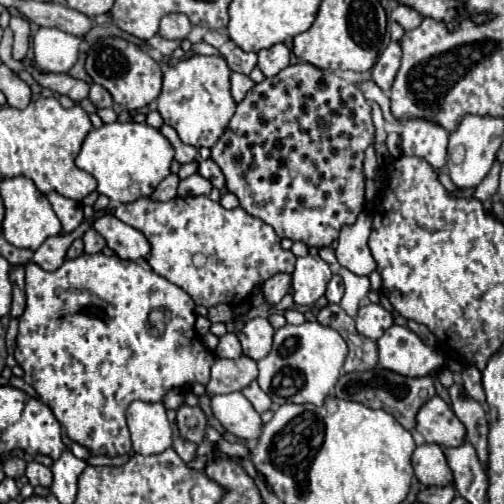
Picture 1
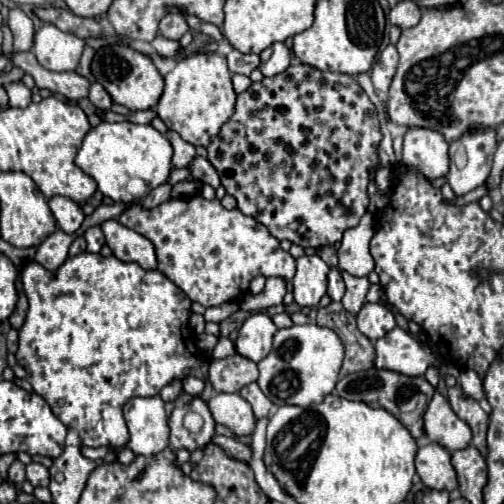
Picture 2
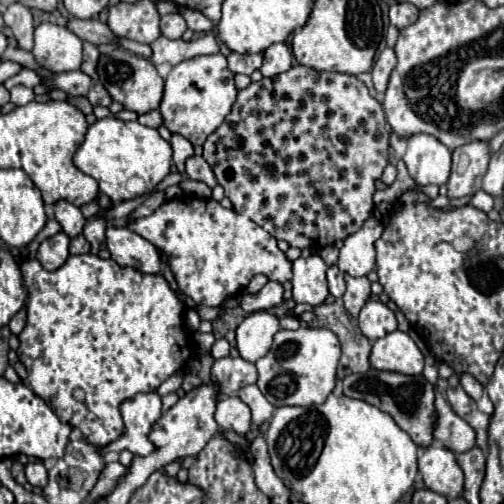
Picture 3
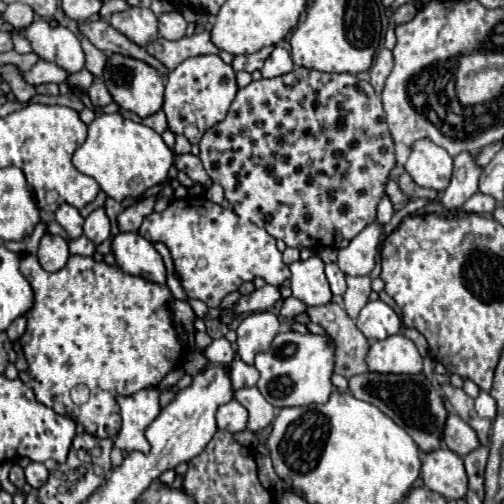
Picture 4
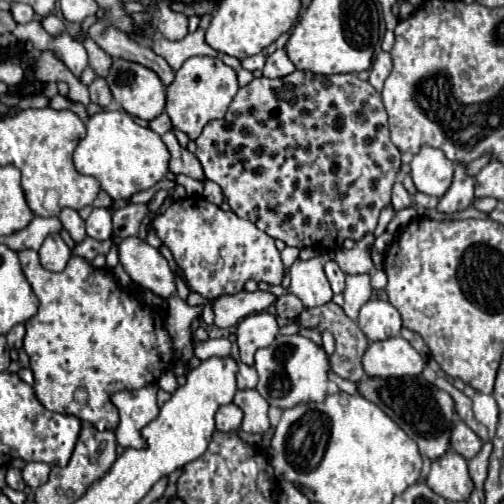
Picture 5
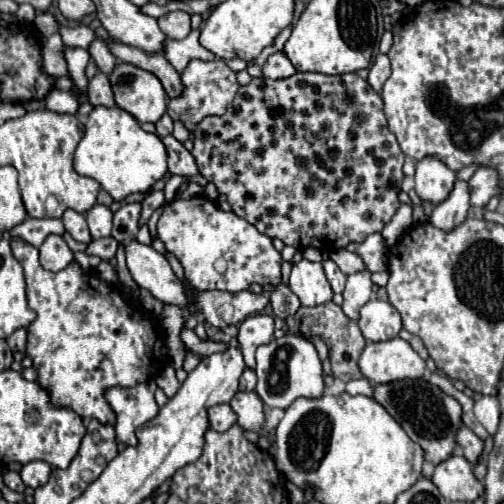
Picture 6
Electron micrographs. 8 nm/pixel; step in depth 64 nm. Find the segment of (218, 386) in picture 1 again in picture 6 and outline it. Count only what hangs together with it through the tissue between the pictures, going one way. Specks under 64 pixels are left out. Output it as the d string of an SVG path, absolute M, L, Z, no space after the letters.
M250 368L244 370L244 374L240 378L240 390L242 392L254 392L256 390L256 374L254 374L254 370L250 370Z

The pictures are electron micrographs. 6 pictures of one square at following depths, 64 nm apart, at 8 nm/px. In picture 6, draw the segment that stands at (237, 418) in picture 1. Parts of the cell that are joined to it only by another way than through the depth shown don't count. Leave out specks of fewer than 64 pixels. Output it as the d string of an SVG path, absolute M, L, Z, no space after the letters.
M218 404L208 410L208 422L210 422L212 430L226 432L236 422L236 414L232 412L232 408L228 404Z

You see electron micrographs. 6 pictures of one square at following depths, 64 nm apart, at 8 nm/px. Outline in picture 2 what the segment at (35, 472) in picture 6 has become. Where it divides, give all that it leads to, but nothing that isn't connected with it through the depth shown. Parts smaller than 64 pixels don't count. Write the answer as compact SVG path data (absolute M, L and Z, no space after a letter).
M30 462L26 466L26 478L32 486L48 486L48 482L50 482L48 468L44 468L42 464L36 464L36 462Z

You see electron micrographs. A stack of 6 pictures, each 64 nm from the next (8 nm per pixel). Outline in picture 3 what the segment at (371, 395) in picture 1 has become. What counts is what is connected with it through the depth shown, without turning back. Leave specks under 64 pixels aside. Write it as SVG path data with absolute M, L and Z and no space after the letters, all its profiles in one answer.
M370 368L366 374L350 374L342 380L342 392L350 398L364 400L382 412L390 414L392 420L410 434L418 446L430 446L434 442L436 426L436 406L434 406L434 386L420 376L406 376L398 372L380 372Z

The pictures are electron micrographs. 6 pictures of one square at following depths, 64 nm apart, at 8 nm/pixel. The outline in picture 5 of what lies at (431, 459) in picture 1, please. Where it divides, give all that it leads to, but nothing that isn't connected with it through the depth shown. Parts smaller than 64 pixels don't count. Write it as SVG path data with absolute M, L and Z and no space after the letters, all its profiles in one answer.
M452 450L432 462L432 470L426 478L426 484L448 502L468 500L474 488L472 478L468 474L468 462Z

